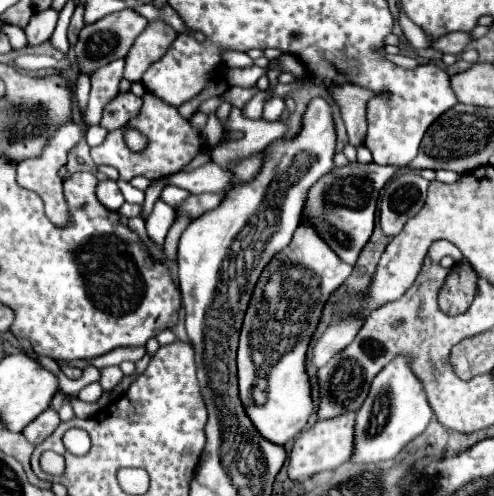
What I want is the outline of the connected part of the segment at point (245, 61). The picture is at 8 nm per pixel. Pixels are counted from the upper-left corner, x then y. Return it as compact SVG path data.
M230 50L222 52L222 62L228 68L248 68L248 66L254 64L254 60L248 54L244 54L244 52L230 52Z

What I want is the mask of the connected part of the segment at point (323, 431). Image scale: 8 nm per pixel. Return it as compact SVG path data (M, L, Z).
M354 412L330 418L330 420L318 420L312 428L302 432L288 456L288 478L290 480L306 480L318 472L334 470L340 464L348 462L352 456L352 432L354 432Z

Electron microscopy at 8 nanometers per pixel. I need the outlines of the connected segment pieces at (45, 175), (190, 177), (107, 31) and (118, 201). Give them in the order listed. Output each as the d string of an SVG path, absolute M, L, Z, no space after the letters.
M66 122L62 126L56 128L56 134L52 134L52 140L48 140L48 144L44 146L42 154L36 158L28 158L22 160L18 164L18 184L38 192L38 196L44 200L45 214L53 224L66 224L68 222L68 208L64 202L64 194L62 194L62 178L58 176L58 170L66 164L66 154L72 146L76 146L82 138L82 130L78 124L74 122Z
M208 162L208 164L204 164L192 172L176 172L176 174L162 176L162 180L166 180L166 184L186 188L192 194L202 194L202 192L220 194L234 180L234 172L230 172L230 170L226 172L218 164Z
M122 10L116 14L108 14L102 20L88 24L82 28L80 38L76 42L76 56L78 56L78 68L86 74L92 74L96 68L116 60L116 58L124 58L130 50L130 46L134 44L136 36L148 26L148 20L140 14L136 14L134 10Z
M102 180L96 186L96 198L100 200L102 206L106 206L108 210L118 210L124 204L124 196L118 190L116 182L112 180Z

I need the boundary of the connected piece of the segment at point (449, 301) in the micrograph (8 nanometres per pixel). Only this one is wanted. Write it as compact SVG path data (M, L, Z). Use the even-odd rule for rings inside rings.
M460 262L450 268L448 280L444 280L438 292L438 306L444 314L462 314L476 294L476 270L468 262Z

